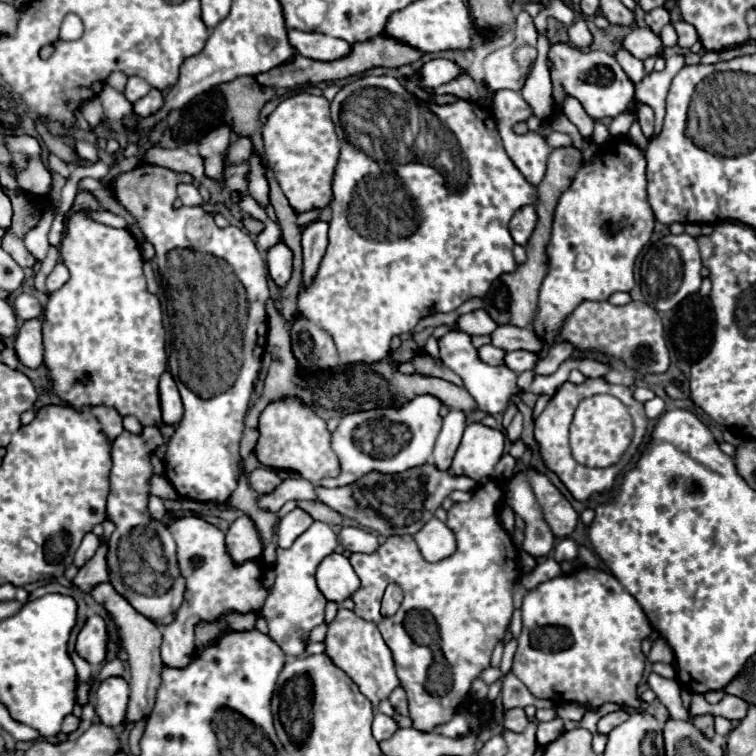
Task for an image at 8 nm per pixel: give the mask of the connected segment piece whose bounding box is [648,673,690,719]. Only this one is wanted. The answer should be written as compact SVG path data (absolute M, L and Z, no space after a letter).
M652 673L648 677L648 685L658 695L658 699L662 701L662 705L668 709L668 713L670 713L672 719L690 719L686 707L682 705L680 685L678 685L676 679L664 679L664 677Z

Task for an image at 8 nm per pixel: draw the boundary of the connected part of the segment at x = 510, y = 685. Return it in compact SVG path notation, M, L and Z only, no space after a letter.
M511 671L506 675L506 679L504 679L502 703L504 703L504 712L515 707L525 708L528 705L534 705L537 709L556 707L550 700L535 698L528 689L526 689L525 685L512 675Z

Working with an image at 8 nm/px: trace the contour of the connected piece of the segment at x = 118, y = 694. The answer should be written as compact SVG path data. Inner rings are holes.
M108 677L96 689L96 715L108 727L118 727L124 721L130 687L124 677Z

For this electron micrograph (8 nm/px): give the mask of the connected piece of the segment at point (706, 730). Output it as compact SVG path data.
M710 715L694 717L694 719L692 719L692 723L694 723L694 727L696 727L696 729L700 729L708 739L712 739L712 737L714 737L714 717L710 717Z

